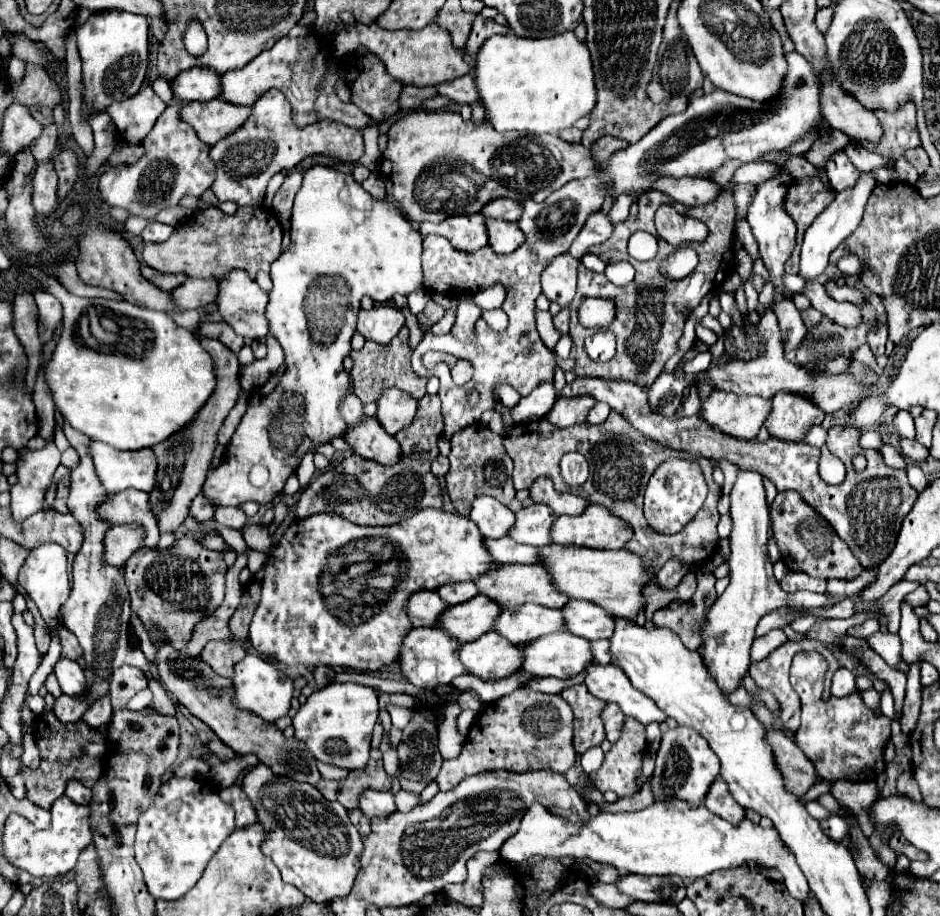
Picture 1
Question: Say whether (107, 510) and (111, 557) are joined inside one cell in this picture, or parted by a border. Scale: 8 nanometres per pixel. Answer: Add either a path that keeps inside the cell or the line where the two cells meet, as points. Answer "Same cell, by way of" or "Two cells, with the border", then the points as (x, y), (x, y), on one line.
Two cells, with the border (113, 525), (139, 523), (141, 526), (144, 526), (145, 537), (143, 540), (143, 544), (145, 545), (145, 548)

